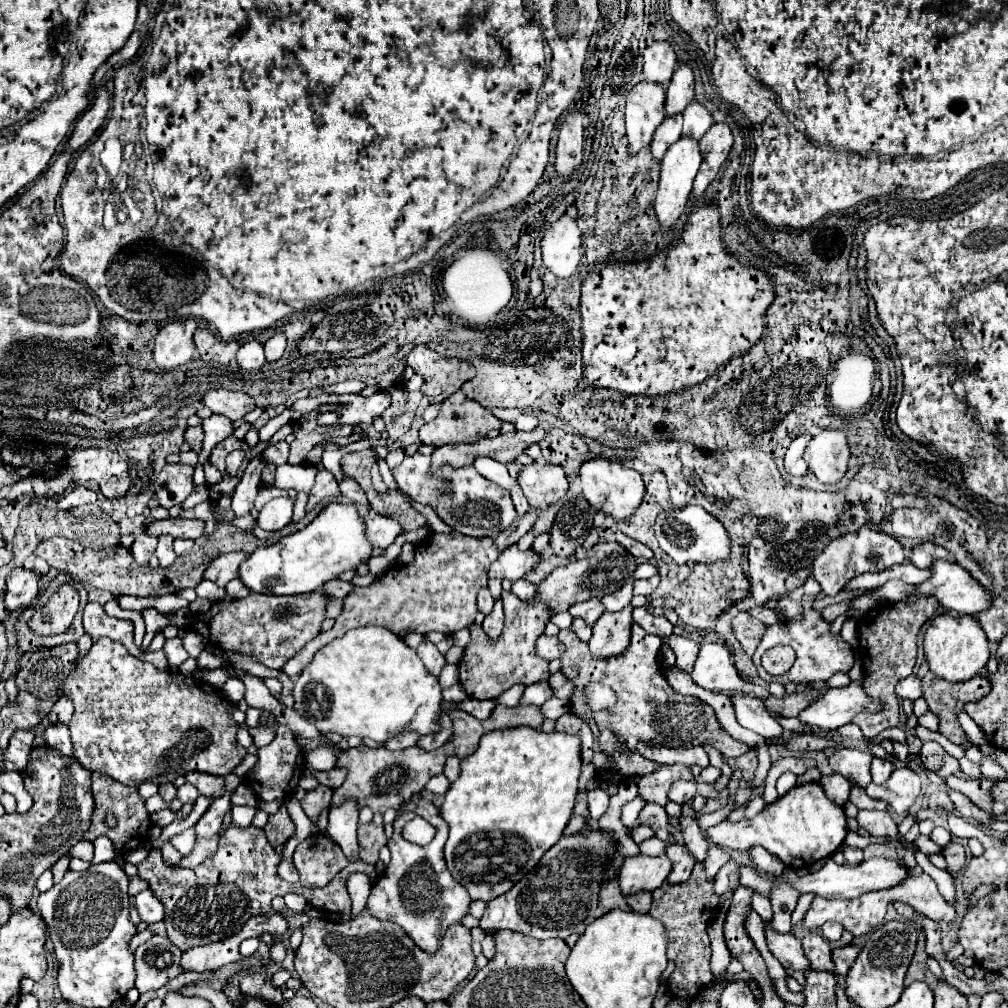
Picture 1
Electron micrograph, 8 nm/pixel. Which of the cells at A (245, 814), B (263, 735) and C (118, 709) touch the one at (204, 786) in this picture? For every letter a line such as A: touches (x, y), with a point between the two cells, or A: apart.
A: apart
B: apart
C: touches (204, 771)

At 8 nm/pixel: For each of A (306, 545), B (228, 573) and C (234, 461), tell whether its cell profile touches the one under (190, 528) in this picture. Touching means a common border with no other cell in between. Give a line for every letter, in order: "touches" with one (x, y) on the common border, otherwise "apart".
A: apart
B: apart
C: apart

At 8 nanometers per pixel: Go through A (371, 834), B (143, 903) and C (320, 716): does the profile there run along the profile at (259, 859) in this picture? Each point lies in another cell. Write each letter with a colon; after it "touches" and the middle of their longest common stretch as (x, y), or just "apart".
A: touches (367, 862)
B: touches (159, 899)
C: apart

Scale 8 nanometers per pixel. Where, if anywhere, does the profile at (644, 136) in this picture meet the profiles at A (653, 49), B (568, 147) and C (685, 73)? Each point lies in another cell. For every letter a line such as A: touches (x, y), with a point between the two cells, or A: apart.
A: touches (654, 80)
B: apart
C: touches (664, 101)

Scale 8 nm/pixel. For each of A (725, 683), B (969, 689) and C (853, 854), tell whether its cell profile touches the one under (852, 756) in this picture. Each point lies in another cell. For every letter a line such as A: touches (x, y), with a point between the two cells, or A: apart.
A: apart
B: apart
C: apart

